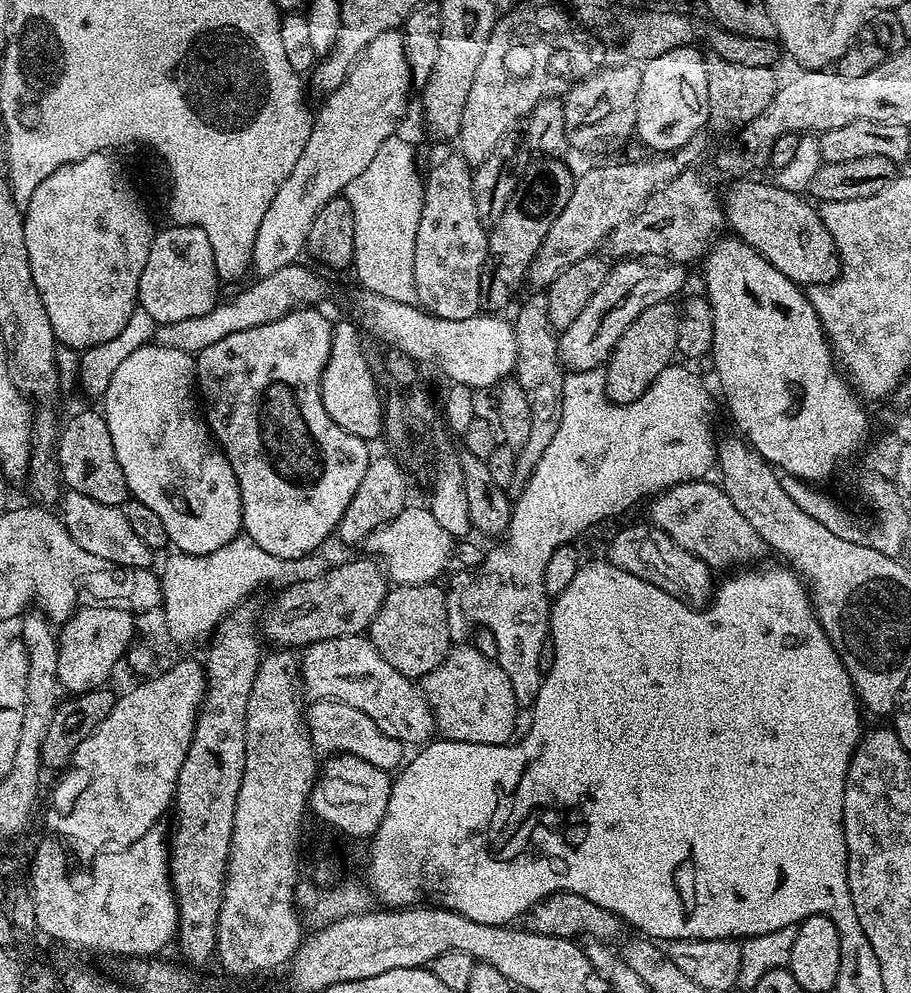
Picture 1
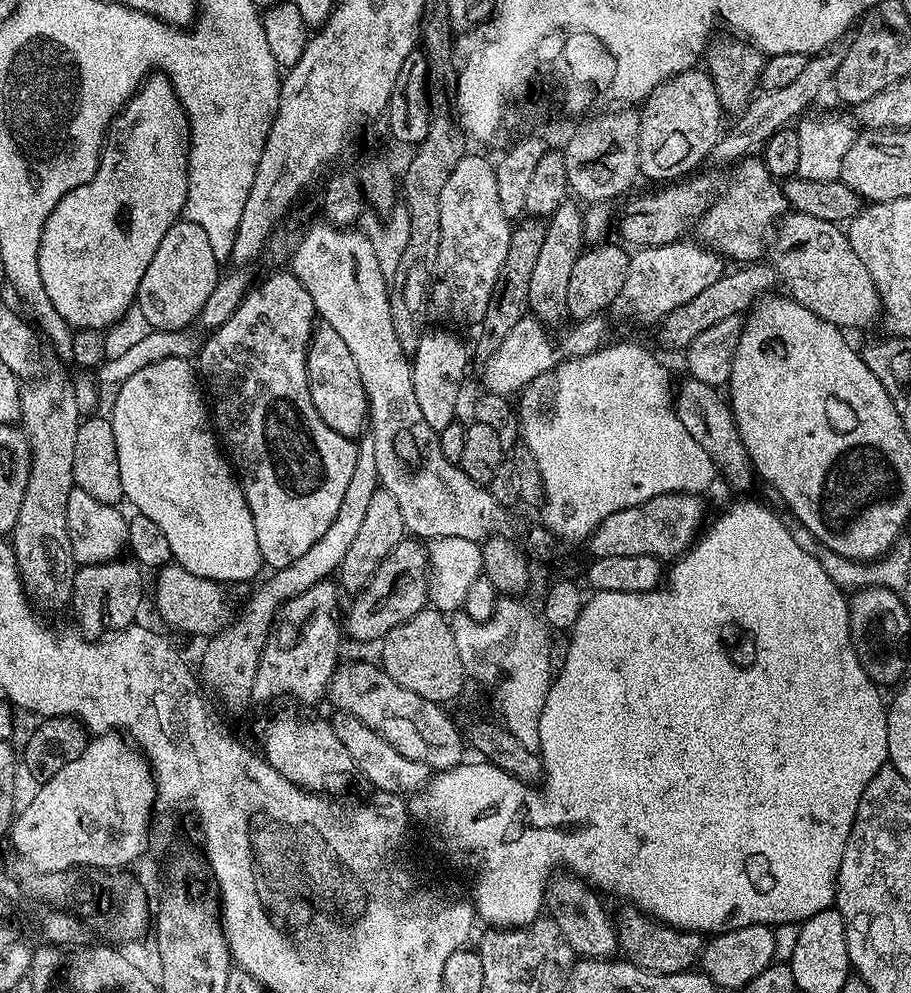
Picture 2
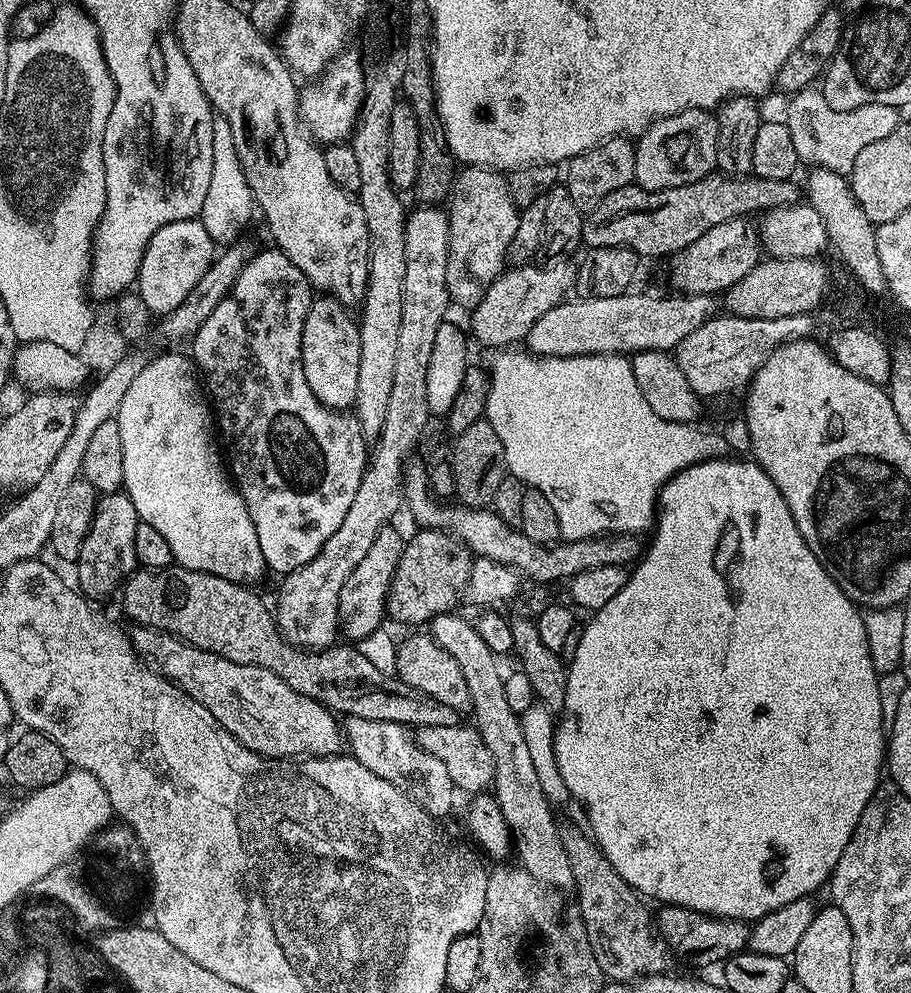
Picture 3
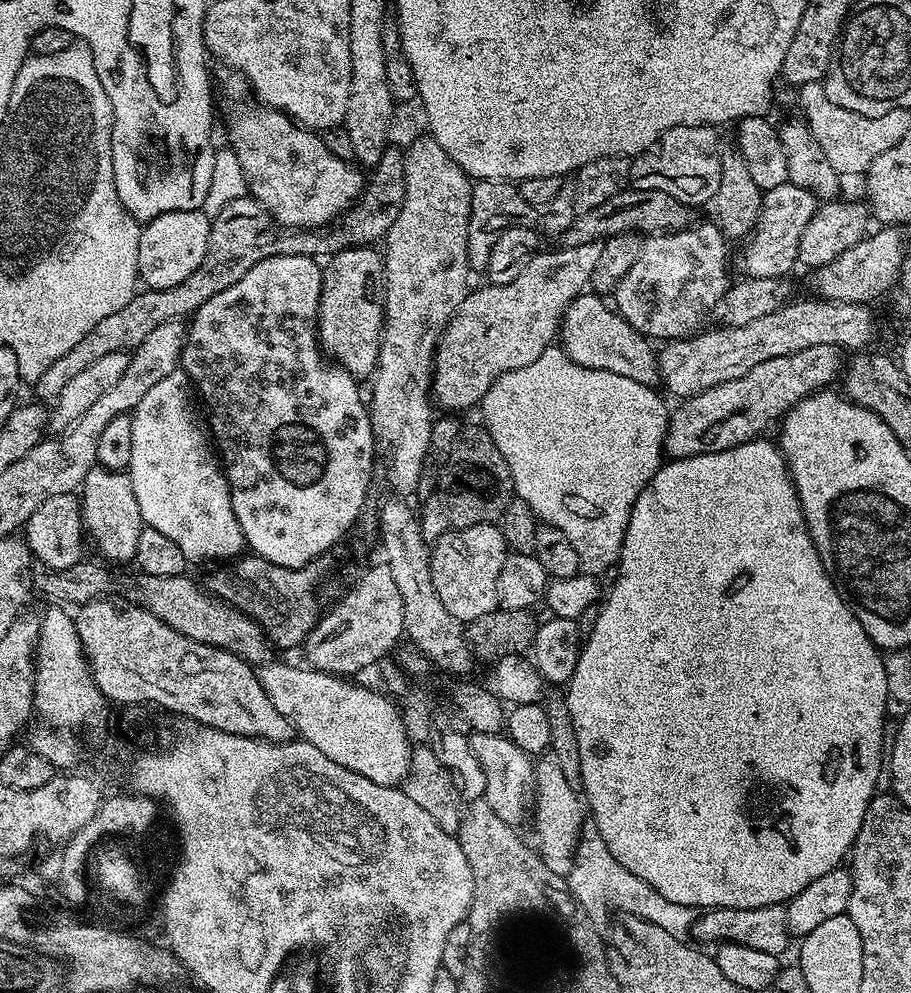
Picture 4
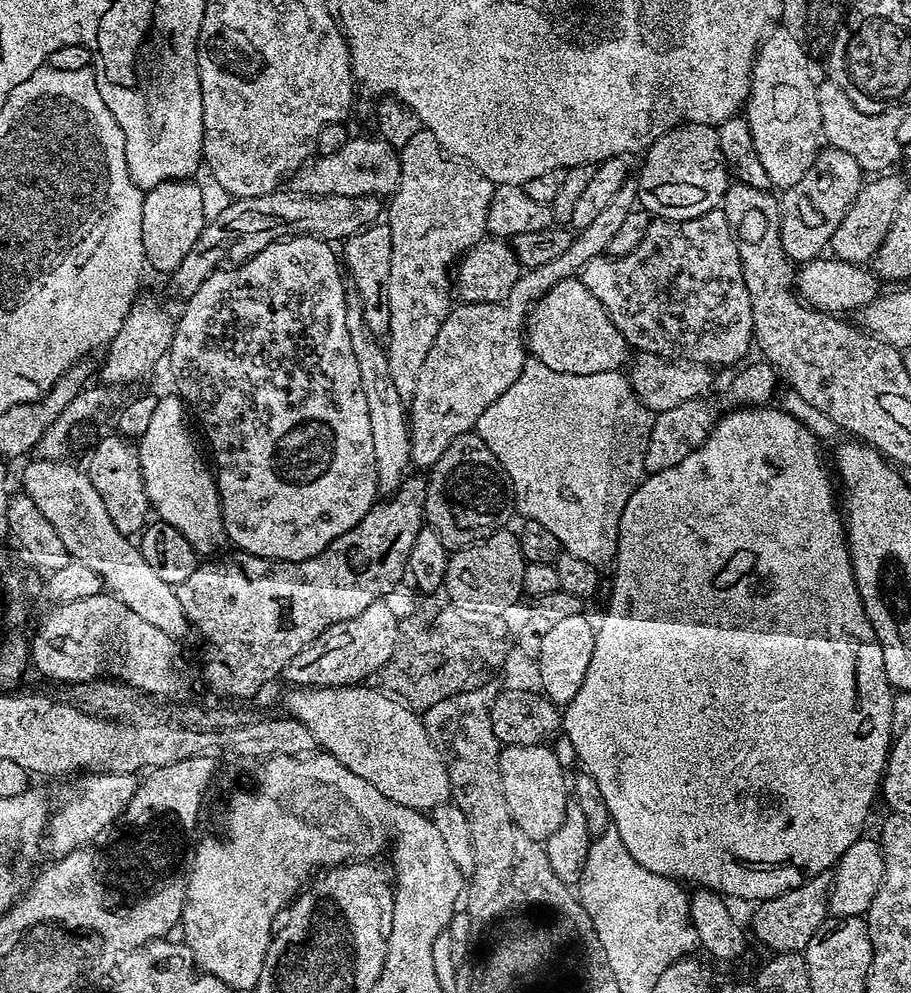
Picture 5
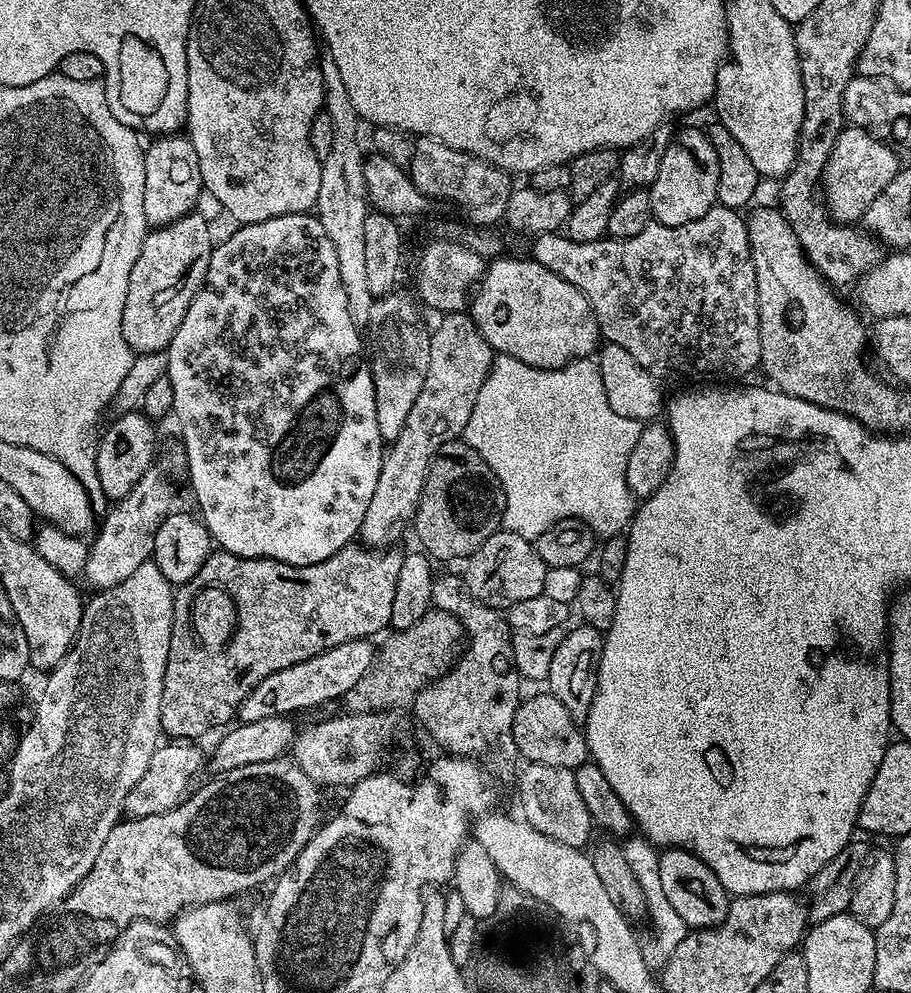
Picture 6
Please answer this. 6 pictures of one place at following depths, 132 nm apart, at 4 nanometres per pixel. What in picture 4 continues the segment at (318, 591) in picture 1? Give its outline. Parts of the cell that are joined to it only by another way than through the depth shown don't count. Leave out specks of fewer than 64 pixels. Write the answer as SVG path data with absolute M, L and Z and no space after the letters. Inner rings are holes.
M496 524L450 530L435 540L430 548L434 590L455 620L475 622L498 608L498 578L509 555L508 544Z

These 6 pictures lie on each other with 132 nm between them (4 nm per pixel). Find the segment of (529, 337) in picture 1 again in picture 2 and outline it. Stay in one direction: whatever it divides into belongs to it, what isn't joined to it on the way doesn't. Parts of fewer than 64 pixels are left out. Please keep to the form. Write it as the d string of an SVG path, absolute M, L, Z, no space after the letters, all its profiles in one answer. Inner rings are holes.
M565 199L564 203L558 206L558 210L554 210L551 216L547 217L542 250L539 251L538 260L534 263L532 280L528 284L528 307L531 315L548 326L553 326L552 324L568 316L566 289L570 286L570 270L574 270L574 262L578 262L586 244L586 216L582 208L580 212L579 206L581 207L575 199Z

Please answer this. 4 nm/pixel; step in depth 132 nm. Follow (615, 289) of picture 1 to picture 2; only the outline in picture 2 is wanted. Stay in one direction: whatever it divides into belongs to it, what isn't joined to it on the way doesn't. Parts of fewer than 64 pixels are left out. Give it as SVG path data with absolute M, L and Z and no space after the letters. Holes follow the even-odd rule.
M684 243L637 247L628 261L626 282L622 282L614 305L615 311L620 311L624 316L633 316L636 320L659 321L670 310L682 302L690 302L690 298L706 290L710 282L724 275L726 265L719 252L699 243Z

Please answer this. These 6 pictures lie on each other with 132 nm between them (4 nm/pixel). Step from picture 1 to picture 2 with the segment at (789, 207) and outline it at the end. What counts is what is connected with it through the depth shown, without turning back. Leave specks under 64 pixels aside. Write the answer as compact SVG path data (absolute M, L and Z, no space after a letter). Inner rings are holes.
M795 210L789 211L779 221L774 232L776 249L772 252L771 267L776 269L777 277L785 284L787 295L806 306L808 310L818 314L820 318L836 324L842 330L848 328L864 328L877 315L881 315L880 295L870 278L870 270L866 270L862 258L854 254L854 246L850 246L848 233L839 223L824 221L813 214Z

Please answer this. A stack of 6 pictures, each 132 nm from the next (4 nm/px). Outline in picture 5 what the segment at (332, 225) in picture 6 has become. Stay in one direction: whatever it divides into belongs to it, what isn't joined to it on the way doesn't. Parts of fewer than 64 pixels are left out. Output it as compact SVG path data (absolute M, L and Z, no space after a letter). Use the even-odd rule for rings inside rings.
M355 290L344 297L346 302L346 330L350 330L350 346L358 361L358 378L362 378L362 395L366 397L366 410L370 410L370 435L374 441L376 487L381 493L391 494L400 489L404 477L409 475L412 455L408 441L408 410L406 397L398 394L390 379L390 362L385 345L372 335L364 321L360 299Z

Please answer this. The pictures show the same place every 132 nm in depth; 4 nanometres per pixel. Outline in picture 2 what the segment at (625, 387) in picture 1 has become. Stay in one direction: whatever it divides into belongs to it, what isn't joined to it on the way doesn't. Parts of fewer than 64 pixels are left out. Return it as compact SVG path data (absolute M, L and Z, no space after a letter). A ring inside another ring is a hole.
M748 262L737 268L740 268L737 272L725 271L723 276L710 282L710 286L706 286L706 290L701 290L694 298L690 298L690 302L682 302L680 306L670 310L667 316L663 317L662 323L659 325L659 327L661 326L660 340L666 347L687 349L688 343L698 334L702 334L702 330L723 320L732 320L735 312L747 313L761 294L775 289L772 287L778 284L776 269L767 263Z

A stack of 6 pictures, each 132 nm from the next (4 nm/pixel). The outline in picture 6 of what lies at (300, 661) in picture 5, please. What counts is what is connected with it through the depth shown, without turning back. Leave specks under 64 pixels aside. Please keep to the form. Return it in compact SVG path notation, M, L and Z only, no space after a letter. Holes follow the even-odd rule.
M371 639L342 642L342 646L334 646L314 658L306 658L306 662L298 662L294 666L286 666L286 670L278 670L270 674L270 678L262 678L250 694L240 704L238 720L241 724L259 722L262 718L275 716L291 717L292 712L300 712L319 707L320 704L339 701L341 696L365 674L377 655L377 649Z

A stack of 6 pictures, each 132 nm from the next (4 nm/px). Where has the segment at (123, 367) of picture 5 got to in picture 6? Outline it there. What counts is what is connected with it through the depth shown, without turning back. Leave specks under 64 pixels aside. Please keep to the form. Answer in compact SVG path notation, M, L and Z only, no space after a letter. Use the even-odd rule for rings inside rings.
M193 210L173 224L153 227L142 242L138 262L134 262L134 270L130 270L130 286L126 290L126 306L122 310L122 336L132 347L133 353L165 351L174 334L178 334L178 326L182 326L182 318L186 318L186 310L190 310L194 294L198 294L204 284L214 239L212 240L212 228L208 225L207 218L198 213L199 211Z

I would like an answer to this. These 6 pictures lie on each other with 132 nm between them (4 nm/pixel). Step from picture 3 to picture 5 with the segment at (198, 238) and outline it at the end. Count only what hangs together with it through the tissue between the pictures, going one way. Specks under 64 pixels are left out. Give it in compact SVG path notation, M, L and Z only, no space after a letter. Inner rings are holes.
M168 180L144 192L142 202L142 246L149 269L171 274L194 249L206 223L202 187L188 180Z

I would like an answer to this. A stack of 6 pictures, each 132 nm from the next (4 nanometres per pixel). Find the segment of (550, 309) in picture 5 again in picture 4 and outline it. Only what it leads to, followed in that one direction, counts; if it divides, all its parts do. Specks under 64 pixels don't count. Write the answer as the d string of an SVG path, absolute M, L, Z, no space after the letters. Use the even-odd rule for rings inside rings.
M581 294L570 302L558 333L564 352L578 366L594 370L610 370L622 374L622 378L634 378L634 382L656 386L661 383L660 361L655 347L640 335L630 322L626 322L615 307L604 305L605 297L600 294Z

